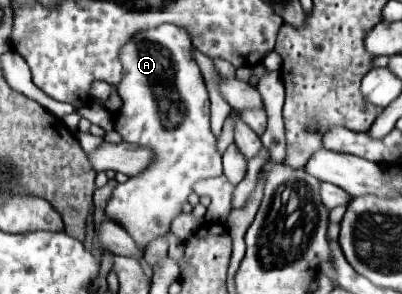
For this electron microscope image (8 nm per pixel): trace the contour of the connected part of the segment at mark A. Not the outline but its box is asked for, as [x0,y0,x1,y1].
[105,24,221,260]

